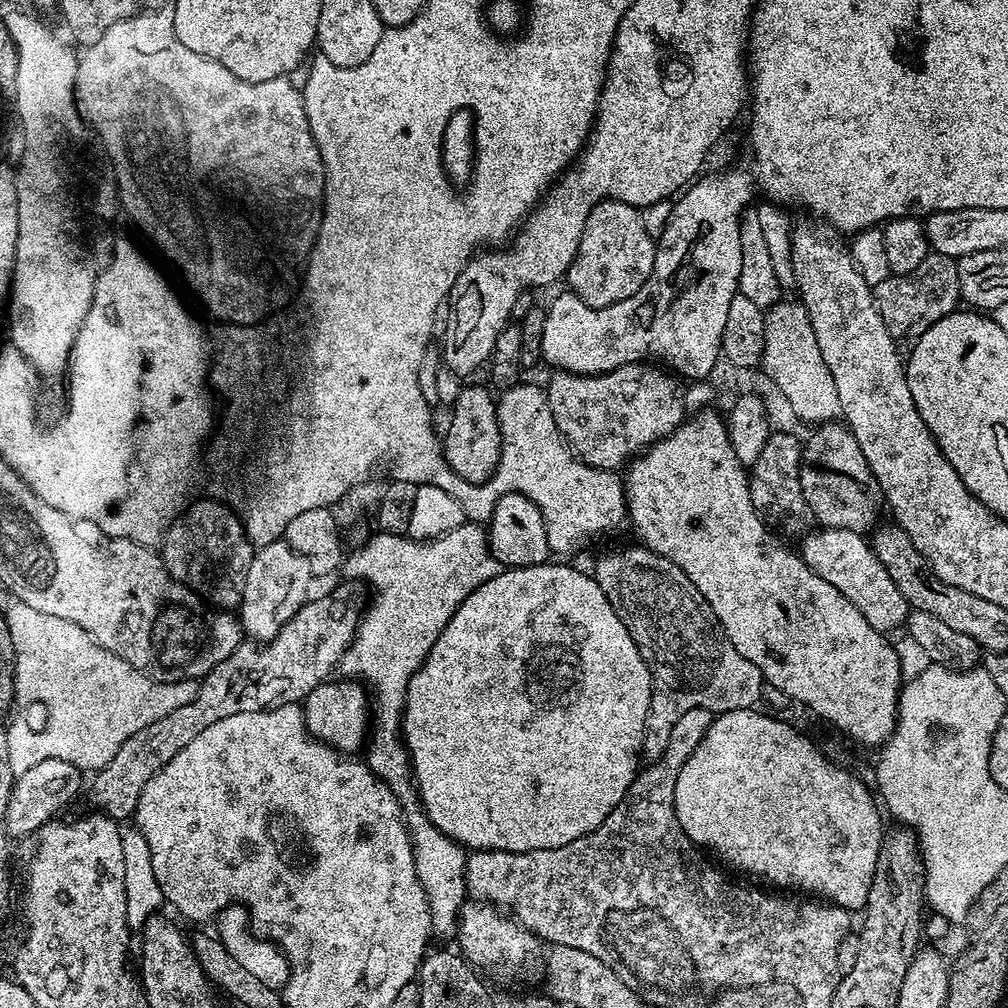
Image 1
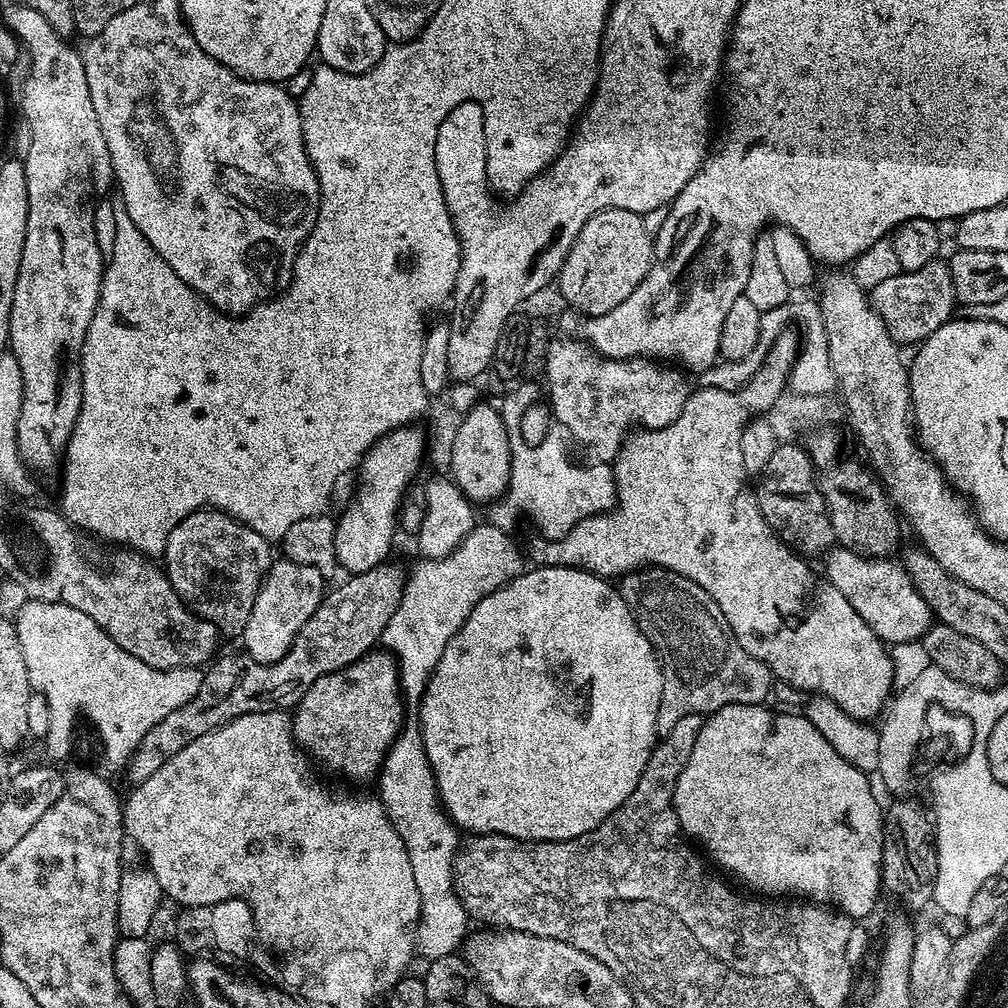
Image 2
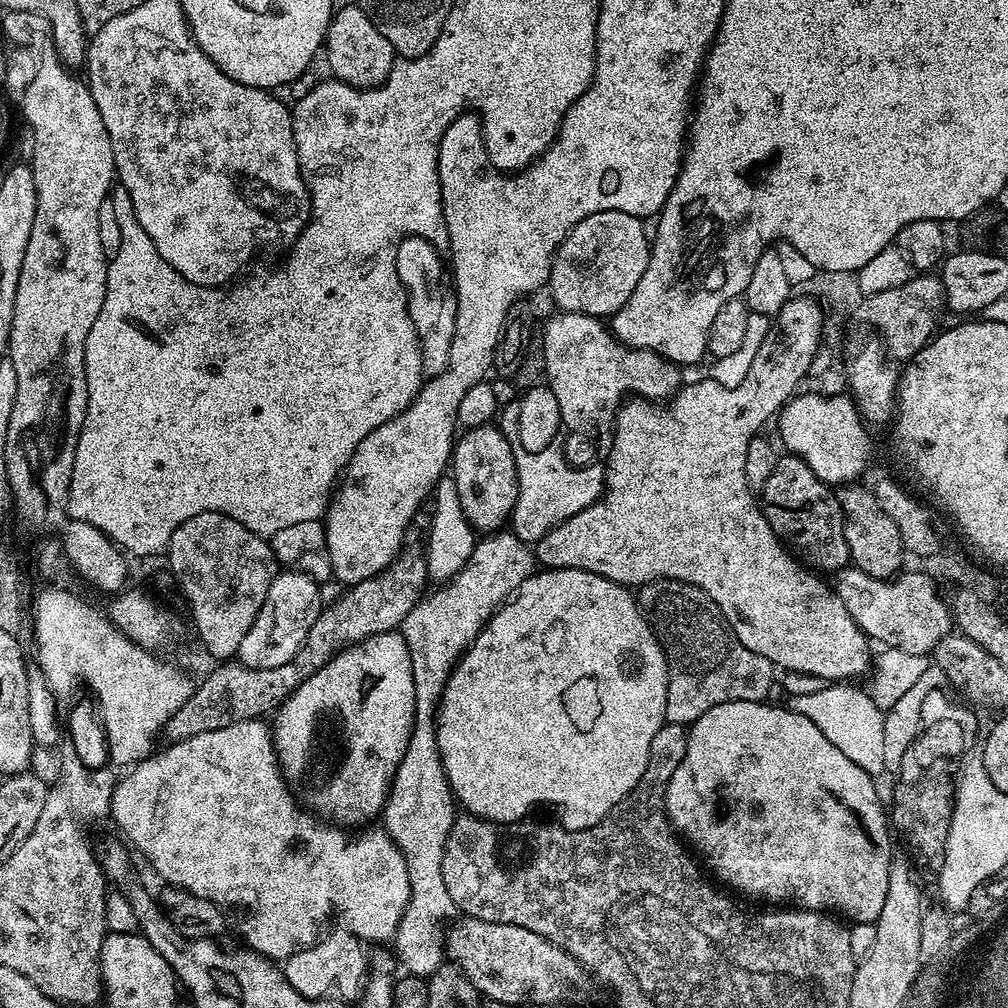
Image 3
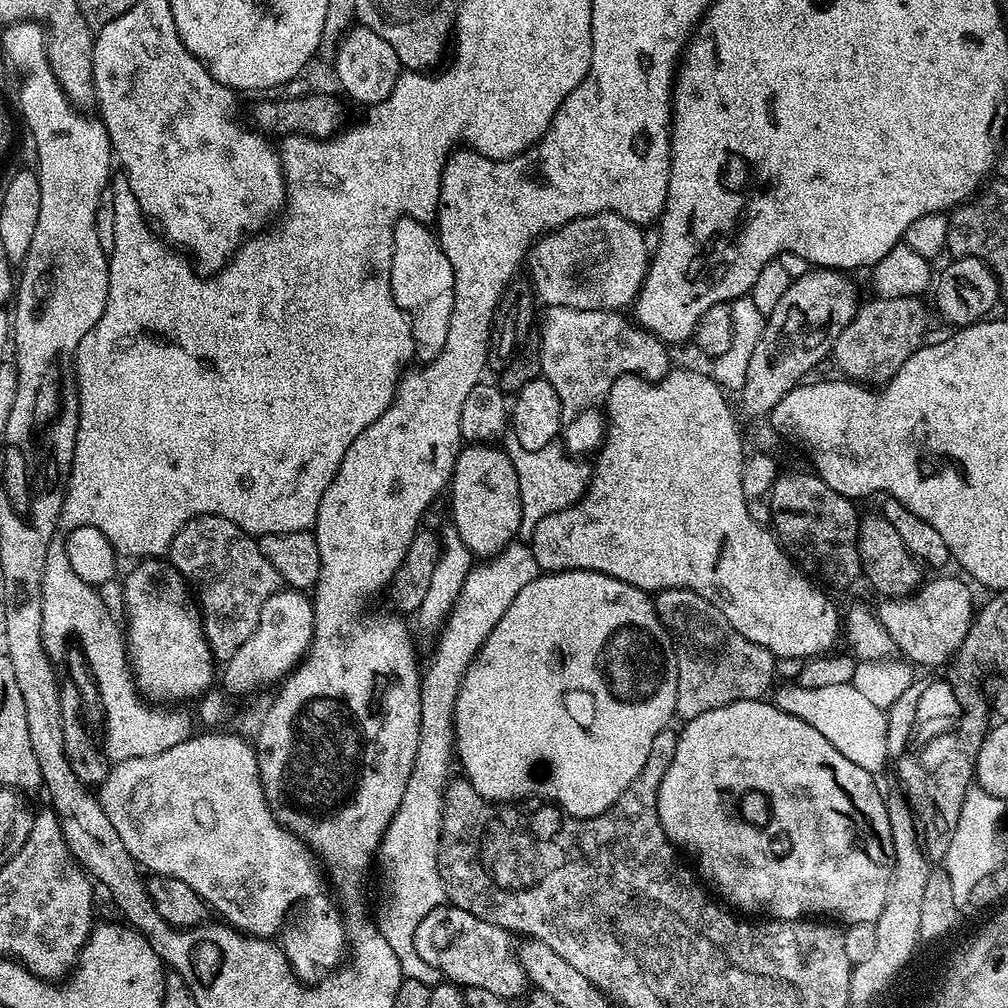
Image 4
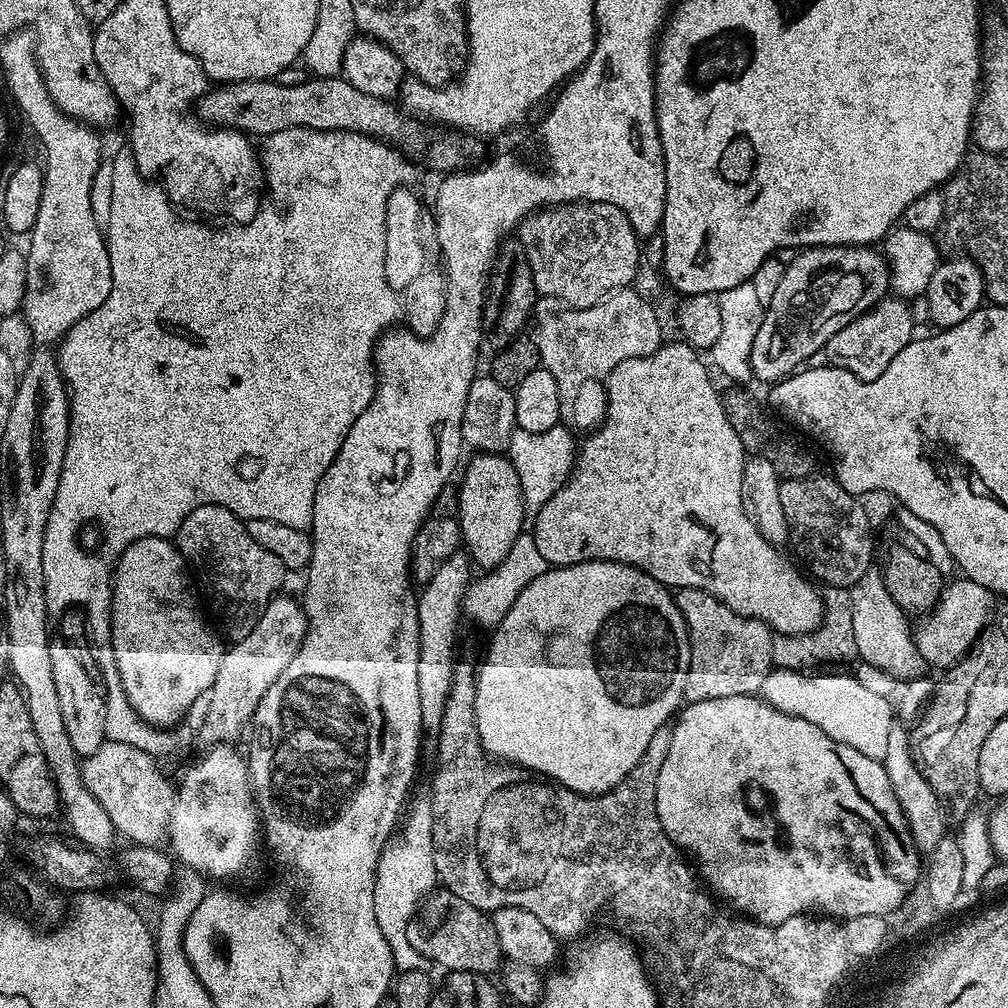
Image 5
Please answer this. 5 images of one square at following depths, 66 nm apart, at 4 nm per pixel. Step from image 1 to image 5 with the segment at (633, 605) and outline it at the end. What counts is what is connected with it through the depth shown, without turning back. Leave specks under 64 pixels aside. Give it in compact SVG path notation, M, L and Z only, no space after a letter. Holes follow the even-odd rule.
M682 588L675 593L676 605L688 627L688 641L692 644L690 650L690 666L686 674L684 700L689 704L702 702L710 698L730 698L734 694L751 696L759 693L760 687L766 682L774 665L772 662L772 639L774 633L767 624L760 620L750 620L730 610L718 598L709 592L697 588Z

